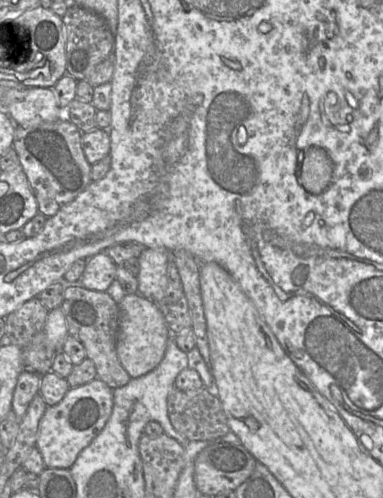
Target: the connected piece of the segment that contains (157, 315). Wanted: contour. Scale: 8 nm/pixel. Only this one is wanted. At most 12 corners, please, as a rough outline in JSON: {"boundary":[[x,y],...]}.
{"boundary":[[140,294],[119,303],[116,351],[131,378],[155,369],[170,330]]}

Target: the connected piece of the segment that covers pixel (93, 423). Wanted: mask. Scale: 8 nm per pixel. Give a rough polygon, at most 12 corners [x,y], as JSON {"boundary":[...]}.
{"boundary":[[96,378],[44,412],[36,448],[69,469],[104,428],[113,389]]}

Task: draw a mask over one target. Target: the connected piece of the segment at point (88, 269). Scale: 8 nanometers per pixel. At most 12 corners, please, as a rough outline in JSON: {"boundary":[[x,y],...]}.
{"boundary":[[107,253],[87,259],[78,283],[104,292],[116,279]]}

